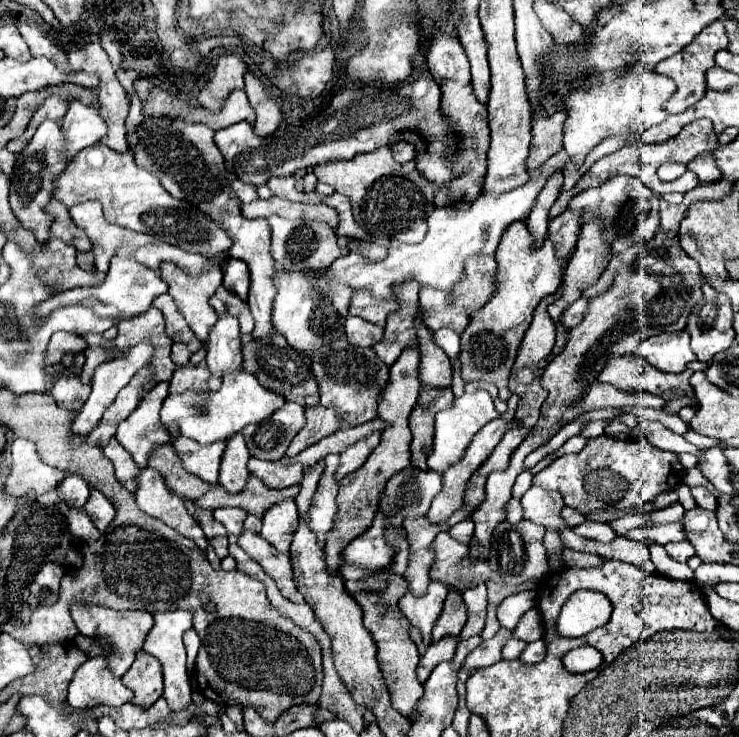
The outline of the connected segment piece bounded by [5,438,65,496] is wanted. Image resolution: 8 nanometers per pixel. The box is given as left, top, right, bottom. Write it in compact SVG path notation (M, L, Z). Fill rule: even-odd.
M15 438L11 444L11 452L13 452L13 470L7 478L5 486L7 494L41 496L47 490L55 488L65 478L65 472L43 464L43 460L35 450L35 444L25 438Z

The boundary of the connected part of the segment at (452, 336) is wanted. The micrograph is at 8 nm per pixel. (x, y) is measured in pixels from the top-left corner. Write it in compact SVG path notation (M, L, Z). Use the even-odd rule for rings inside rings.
M448 328L439 329L434 333L434 341L450 359L455 359L460 353L460 335Z

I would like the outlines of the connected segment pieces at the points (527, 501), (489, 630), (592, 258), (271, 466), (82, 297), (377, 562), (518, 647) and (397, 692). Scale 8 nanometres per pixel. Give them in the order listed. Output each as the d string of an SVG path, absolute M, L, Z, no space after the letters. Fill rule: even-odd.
M531 486L523 494L521 504L525 510L525 518L535 522L535 524L543 524L547 530L559 532L563 526L567 526L561 520L561 508L565 504L563 504L563 496L559 492Z
M489 604L489 608L487 608L487 624L485 624L483 632L481 632L481 638L483 638L483 640L495 636L497 630L499 630L499 622L497 622L495 612L497 612L497 604Z
M591 218L591 220L587 220L587 222L581 226L581 234L579 234L577 246L575 246L575 252L571 254L571 258L569 258L569 262L567 262L565 276L563 276L563 292L561 292L561 296L549 306L551 318L557 320L567 306L571 306L577 298L581 298L581 290L587 288L587 286L591 286L591 284L603 274L603 270L607 268L609 260L611 260L611 250L609 250L609 246L607 246L605 240L603 240L601 222L599 222L597 218Z
M251 458L249 460L249 472L253 476L257 476L259 480L263 480L265 486L275 488L275 490L295 486L303 478L303 466L299 462L285 466L281 462L265 462L265 460Z
M115 256L111 260L111 266L109 266L109 272L107 272L107 278L103 284L95 286L95 288L73 288L73 290L65 290L49 300L45 300L37 310L35 314L37 316L47 316L51 310L59 308L59 306L69 306L69 304L87 304L89 308L95 310L97 316L101 318L115 318L115 320L123 320L123 318L131 318L131 316L137 316L137 314L143 314L155 296L167 292L167 284L161 280L161 276L139 264L137 260L133 258L121 258L121 256Z
M377 512L373 518L373 526L355 538L343 550L343 564L339 572L345 572L345 580L361 580L373 576L379 568L391 564L391 548L385 544L385 526L383 514Z
M511 638L511 640L503 646L503 658L507 658L507 660L511 660L511 658L519 658L519 654L523 652L525 646L527 646L527 644L525 644L523 640L515 640L515 638Z
M391 576L389 586L383 594L359 592L355 596L355 600L363 608L363 624L367 626L367 630L375 638L377 660L379 660L385 684L389 688L389 694L391 694L391 704L397 712L411 718L415 714L415 708L417 708L419 700L423 698L423 686L421 686L421 682L417 680L417 674L415 674L415 668L417 668L421 656L417 652L417 646L407 636L407 620L403 620L403 616L399 616L399 608L397 608L397 600L405 592L407 592L407 580L399 578L399 576L395 576L395 578Z

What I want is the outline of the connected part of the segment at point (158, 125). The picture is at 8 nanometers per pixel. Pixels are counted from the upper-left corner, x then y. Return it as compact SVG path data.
M147 116L133 134L127 136L129 148L135 156L135 162L155 174L163 188L177 200L187 200L201 212L205 212L213 222L219 222L227 236L233 240L229 248L231 258L239 258L249 266L251 288L249 288L249 308L255 318L253 338L263 338L273 334L275 328L271 324L271 302L275 298L275 286L271 276L275 272L273 256L269 252L271 232L265 218L247 220L241 216L239 204L241 200L233 194L231 182L233 174L229 174L223 166L223 156L213 142L213 130L207 124L189 124L179 118L153 118Z

